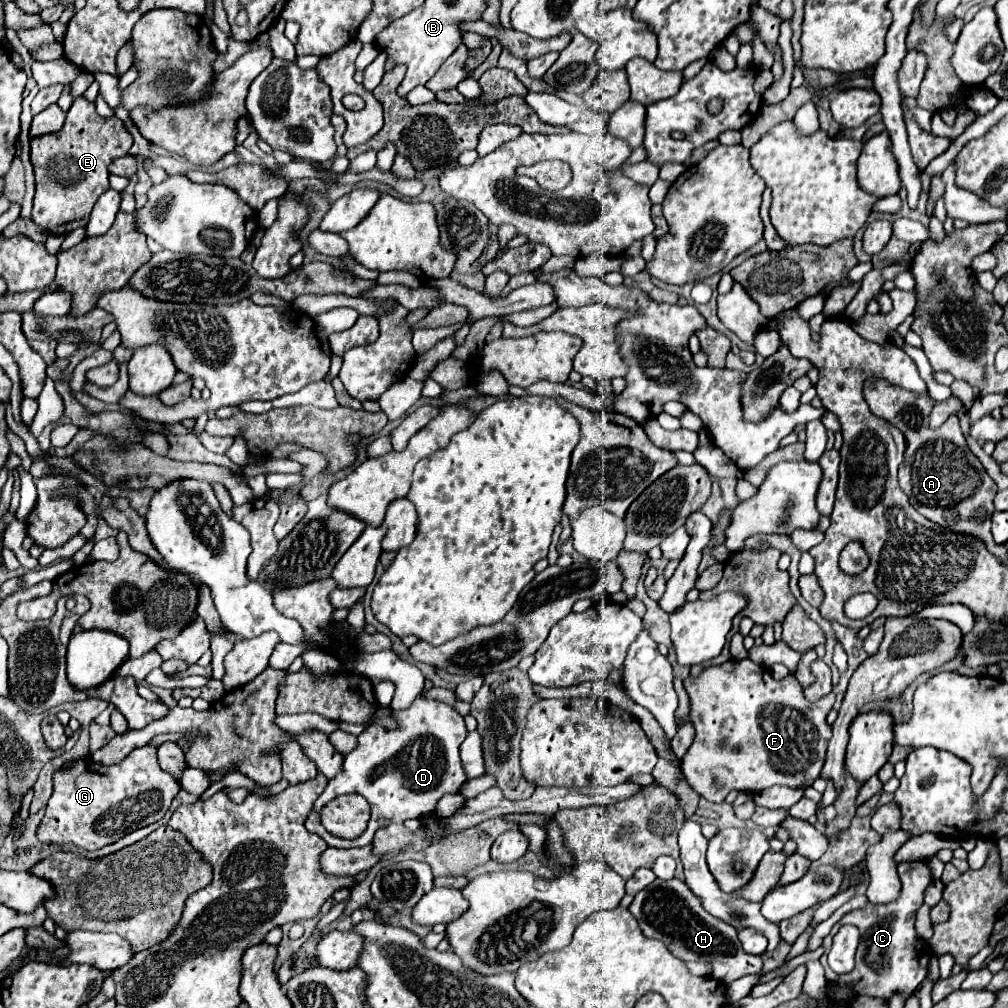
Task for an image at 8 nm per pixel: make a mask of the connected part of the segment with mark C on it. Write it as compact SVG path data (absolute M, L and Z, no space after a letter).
M910 861L910 863L898 863L898 877L902 881L900 897L888 905L866 905L862 909L854 909L846 913L830 931L830 935L824 939L824 949L828 953L832 945L832 937L838 933L842 925L854 925L860 929L862 939L856 951L856 967L846 975L830 973L826 959L820 959L824 967L824 975L828 983L838 983L842 987L850 987L856 995L870 995L880 997L884 1001L892 999L894 995L902 995L908 999L918 985L926 977L926 967L930 961L930 945L916 935L914 929L914 917L918 907L924 903L924 891L932 883L932 873L924 861Z

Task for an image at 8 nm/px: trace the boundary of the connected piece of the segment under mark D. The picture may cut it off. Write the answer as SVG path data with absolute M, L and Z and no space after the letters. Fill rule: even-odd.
M418 697L412 707L394 711L394 717L398 719L400 729L386 731L378 725L368 725L368 729L358 735L358 747L344 755L344 769L328 781L326 791L316 799L306 823L312 833L320 835L328 843L328 847L362 847L372 843L376 829L386 823L428 817L436 811L436 803L444 795L458 793L466 781L466 773L460 761L460 745L468 731L464 727L464 717L456 713L452 705L428 697ZM346 793L358 793L366 797L372 807L366 831L354 841L332 837L320 825L320 809L328 801Z

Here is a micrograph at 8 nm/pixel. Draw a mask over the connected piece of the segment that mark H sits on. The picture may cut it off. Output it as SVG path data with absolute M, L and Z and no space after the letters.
M656 879L652 885L644 887L628 907L628 911L636 917L642 933L650 939L662 941L674 957L682 961L706 961L712 965L712 977L730 983L744 975L758 973L762 969L760 955L748 955L742 951L742 945L736 937L736 929L724 921L716 921L716 917L708 915L700 905L698 897L692 895L686 883L678 879Z

